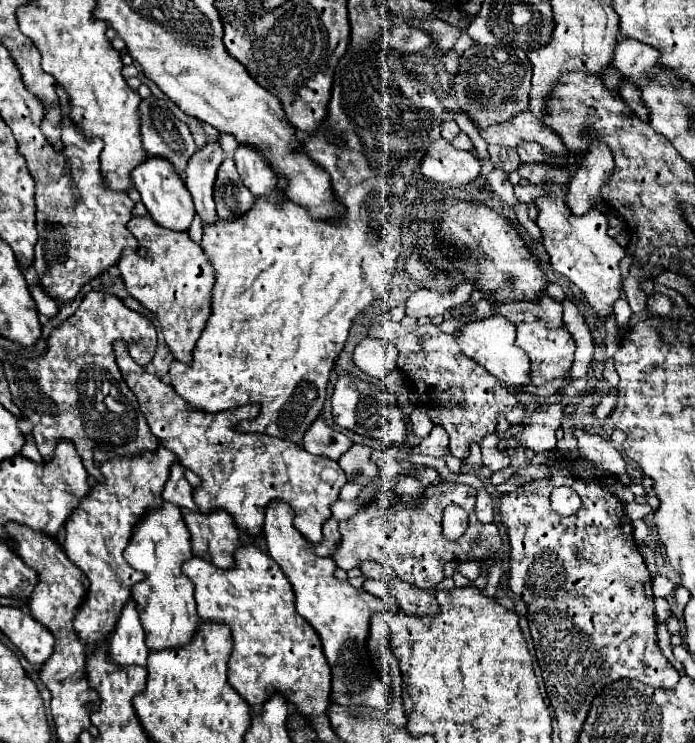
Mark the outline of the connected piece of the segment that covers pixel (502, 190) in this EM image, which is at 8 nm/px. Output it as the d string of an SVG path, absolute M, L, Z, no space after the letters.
M492 170L488 176L486 176L488 184L492 186L492 190L502 198L502 202L510 208L518 206L520 200L514 196L514 190L512 190L512 184L508 180L508 174L504 170Z

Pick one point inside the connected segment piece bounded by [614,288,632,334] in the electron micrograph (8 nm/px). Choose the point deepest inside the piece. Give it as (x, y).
(622, 311)

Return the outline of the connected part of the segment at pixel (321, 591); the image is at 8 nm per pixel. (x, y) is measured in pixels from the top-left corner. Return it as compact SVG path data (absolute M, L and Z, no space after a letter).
M272 500L266 506L264 518L264 538L268 546L268 554L282 568L286 578L290 580L296 592L296 612L310 622L310 626L320 634L324 656L332 668L332 700L338 704L362 704L380 710L388 710L402 694L402 682L398 680L396 698L392 688L388 690L376 678L376 674L368 672L368 660L364 654L364 642L370 628L370 614L376 610L398 610L398 606L390 600L382 600L374 594L368 594L364 588L354 588L348 580L338 580L334 572L338 570L332 558L316 556L314 546L294 528L294 510L282 502Z

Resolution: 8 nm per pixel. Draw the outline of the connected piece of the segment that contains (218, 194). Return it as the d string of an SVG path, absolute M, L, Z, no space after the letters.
M226 158L218 168L214 182L214 202L218 216L224 220L246 212L254 202L254 196L244 186L232 158Z

